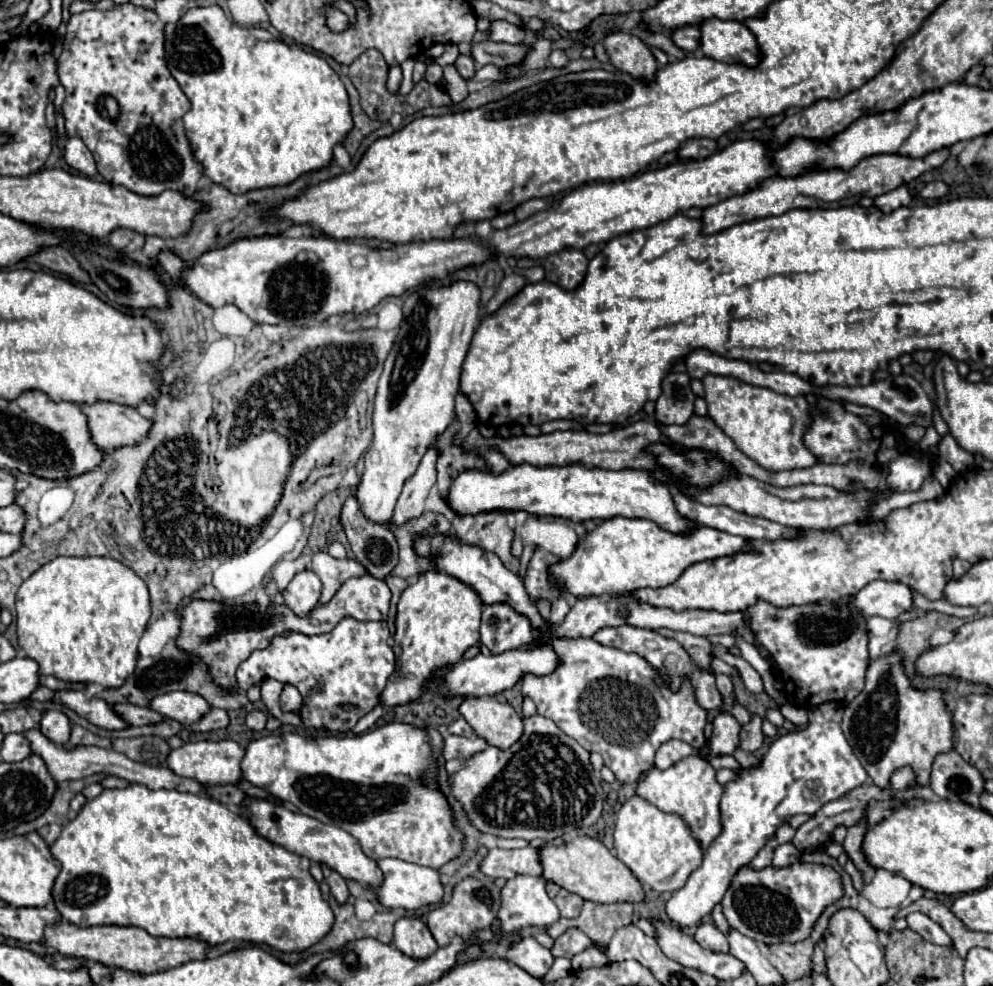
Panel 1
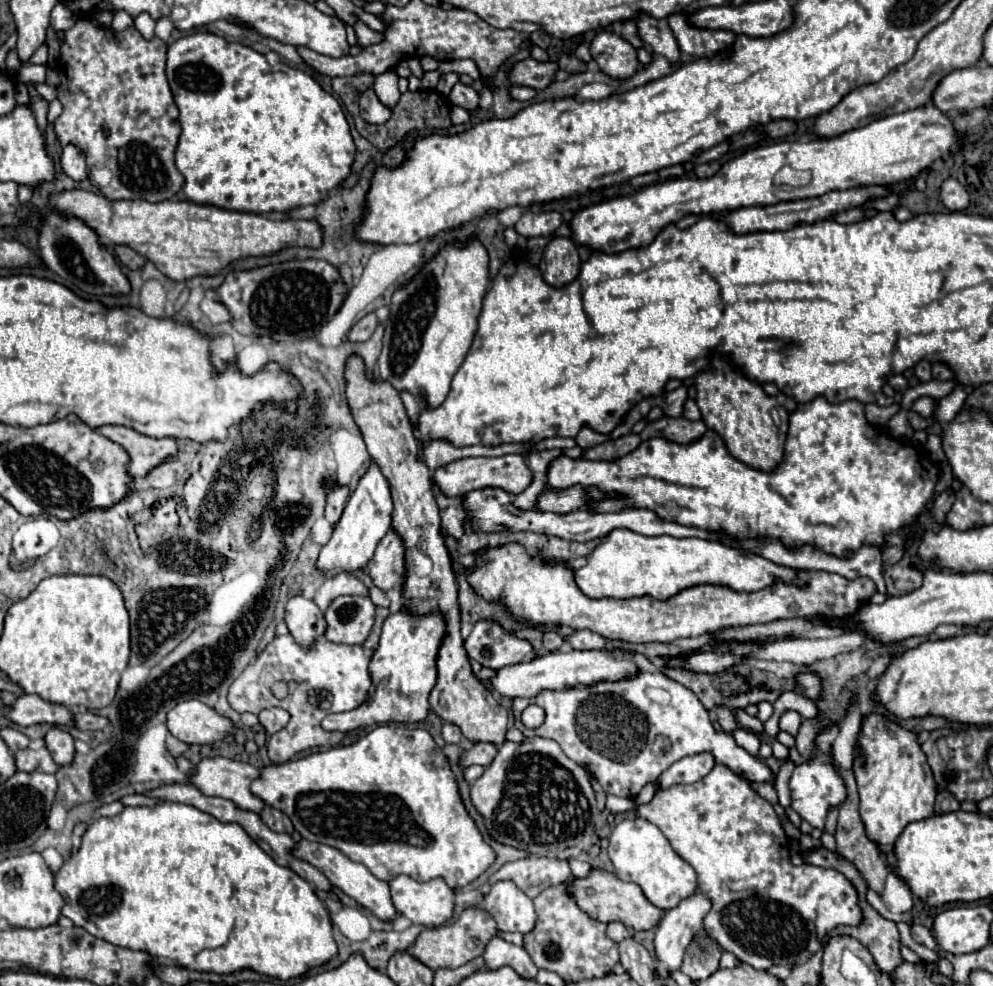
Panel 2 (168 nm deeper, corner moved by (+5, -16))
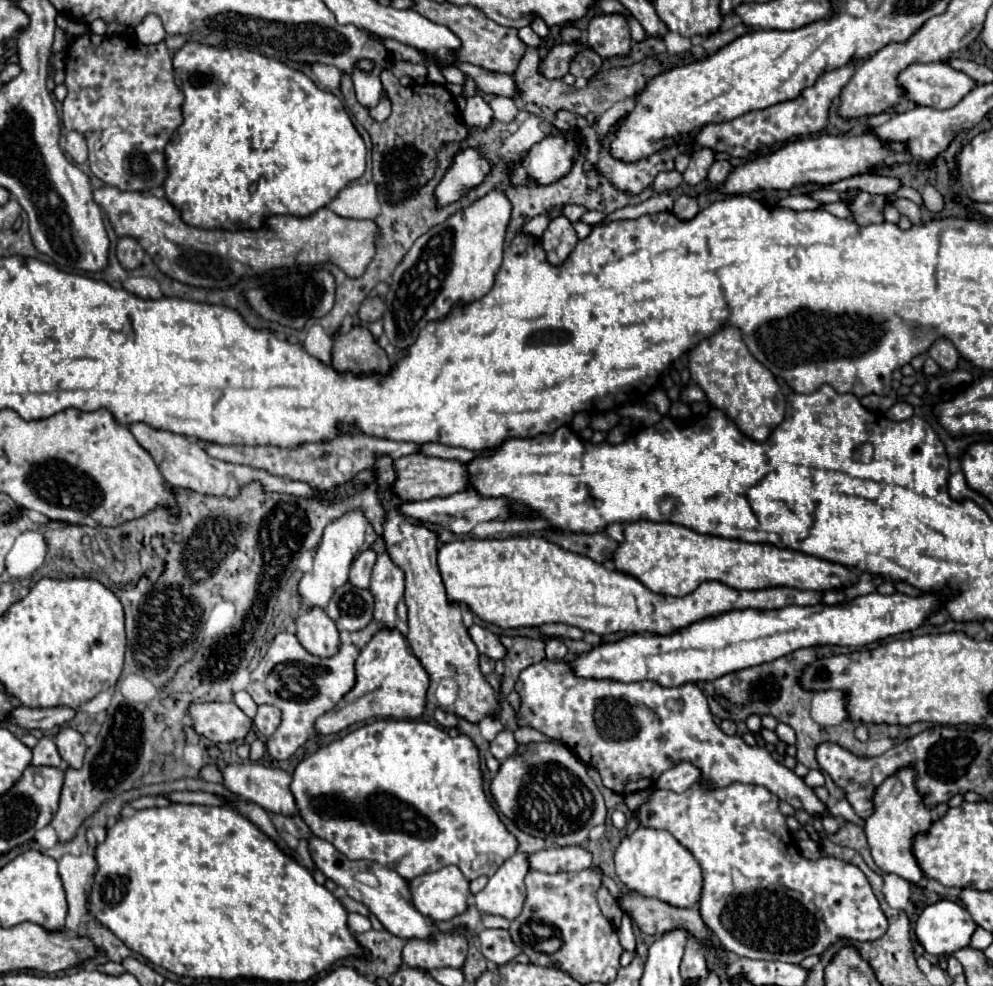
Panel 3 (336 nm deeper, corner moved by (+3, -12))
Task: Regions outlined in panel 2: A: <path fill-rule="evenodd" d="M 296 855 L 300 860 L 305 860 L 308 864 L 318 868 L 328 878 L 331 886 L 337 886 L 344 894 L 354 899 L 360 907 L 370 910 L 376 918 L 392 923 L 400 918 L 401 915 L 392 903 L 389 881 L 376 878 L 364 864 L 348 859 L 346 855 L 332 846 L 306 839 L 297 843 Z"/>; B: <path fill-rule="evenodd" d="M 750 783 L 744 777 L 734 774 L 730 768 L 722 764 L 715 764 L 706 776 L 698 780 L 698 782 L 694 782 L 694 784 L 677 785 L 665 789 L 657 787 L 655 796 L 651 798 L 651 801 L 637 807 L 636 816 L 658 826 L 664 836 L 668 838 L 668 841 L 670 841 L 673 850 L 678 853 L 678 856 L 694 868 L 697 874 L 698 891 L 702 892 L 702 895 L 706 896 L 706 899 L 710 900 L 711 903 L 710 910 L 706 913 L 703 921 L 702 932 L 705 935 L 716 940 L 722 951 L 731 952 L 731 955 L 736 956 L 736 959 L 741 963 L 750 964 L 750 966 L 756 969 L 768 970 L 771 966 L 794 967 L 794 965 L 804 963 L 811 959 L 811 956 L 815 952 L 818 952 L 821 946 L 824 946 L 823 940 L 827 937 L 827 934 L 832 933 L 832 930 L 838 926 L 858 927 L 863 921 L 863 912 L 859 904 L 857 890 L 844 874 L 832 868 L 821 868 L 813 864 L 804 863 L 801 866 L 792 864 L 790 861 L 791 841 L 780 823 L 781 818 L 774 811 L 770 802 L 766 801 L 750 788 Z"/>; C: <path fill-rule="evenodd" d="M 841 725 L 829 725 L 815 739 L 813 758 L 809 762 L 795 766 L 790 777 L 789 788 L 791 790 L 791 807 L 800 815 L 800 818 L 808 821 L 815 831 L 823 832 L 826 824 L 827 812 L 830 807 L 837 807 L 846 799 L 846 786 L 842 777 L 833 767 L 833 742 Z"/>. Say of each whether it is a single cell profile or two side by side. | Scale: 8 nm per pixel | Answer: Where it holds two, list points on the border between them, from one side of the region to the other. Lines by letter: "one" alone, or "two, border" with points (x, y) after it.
A: one
B: one
C: one

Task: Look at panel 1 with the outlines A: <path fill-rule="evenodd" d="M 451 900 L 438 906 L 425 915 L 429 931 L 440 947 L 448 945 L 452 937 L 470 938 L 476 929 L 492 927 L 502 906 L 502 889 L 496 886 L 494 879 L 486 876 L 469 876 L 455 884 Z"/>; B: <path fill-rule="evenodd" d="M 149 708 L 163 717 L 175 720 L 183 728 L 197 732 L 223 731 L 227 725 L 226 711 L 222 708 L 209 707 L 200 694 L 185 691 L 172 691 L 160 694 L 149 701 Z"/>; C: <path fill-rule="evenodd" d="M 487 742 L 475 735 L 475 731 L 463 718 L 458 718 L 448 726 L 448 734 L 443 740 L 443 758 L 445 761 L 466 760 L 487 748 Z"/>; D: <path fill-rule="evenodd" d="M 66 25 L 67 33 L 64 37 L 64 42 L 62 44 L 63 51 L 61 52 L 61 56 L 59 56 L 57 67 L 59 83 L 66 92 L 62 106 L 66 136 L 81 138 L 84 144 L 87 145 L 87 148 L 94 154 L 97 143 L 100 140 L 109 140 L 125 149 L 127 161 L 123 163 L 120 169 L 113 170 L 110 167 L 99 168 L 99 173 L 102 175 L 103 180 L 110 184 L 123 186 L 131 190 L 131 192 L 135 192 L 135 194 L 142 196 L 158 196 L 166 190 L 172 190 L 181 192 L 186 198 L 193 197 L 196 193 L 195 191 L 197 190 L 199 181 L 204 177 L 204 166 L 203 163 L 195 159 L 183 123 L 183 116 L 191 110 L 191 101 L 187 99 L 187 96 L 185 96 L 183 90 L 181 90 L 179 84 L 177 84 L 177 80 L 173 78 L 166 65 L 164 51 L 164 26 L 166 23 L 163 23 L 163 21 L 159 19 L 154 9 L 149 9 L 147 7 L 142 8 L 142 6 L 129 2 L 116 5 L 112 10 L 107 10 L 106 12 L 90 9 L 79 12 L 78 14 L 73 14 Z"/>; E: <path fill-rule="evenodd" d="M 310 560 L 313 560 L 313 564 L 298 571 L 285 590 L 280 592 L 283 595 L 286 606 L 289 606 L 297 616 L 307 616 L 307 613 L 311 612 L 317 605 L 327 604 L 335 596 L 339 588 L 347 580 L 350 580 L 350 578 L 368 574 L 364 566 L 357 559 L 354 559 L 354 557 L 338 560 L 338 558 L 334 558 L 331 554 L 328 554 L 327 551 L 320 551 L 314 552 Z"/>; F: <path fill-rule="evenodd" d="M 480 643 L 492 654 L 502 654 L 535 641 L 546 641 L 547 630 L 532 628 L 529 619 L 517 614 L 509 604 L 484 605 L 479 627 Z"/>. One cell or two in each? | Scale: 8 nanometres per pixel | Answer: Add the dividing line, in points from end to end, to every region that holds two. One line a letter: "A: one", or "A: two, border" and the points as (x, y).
A: one
B: two, border (210, 707), (196, 721), (183, 726)
C: two, border (447, 734), (463, 735), (465, 737), (475, 735)
D: one
E: two, border (310, 566), (321, 582), (318, 604)
F: one

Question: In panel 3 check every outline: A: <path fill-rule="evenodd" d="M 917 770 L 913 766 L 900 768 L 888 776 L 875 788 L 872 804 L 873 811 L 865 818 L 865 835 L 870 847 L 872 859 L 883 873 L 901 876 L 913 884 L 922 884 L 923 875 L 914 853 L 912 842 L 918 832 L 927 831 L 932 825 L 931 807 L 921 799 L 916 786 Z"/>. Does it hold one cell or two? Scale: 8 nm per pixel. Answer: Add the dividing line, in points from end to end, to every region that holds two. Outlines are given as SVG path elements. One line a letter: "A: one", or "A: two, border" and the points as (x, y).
A: one

